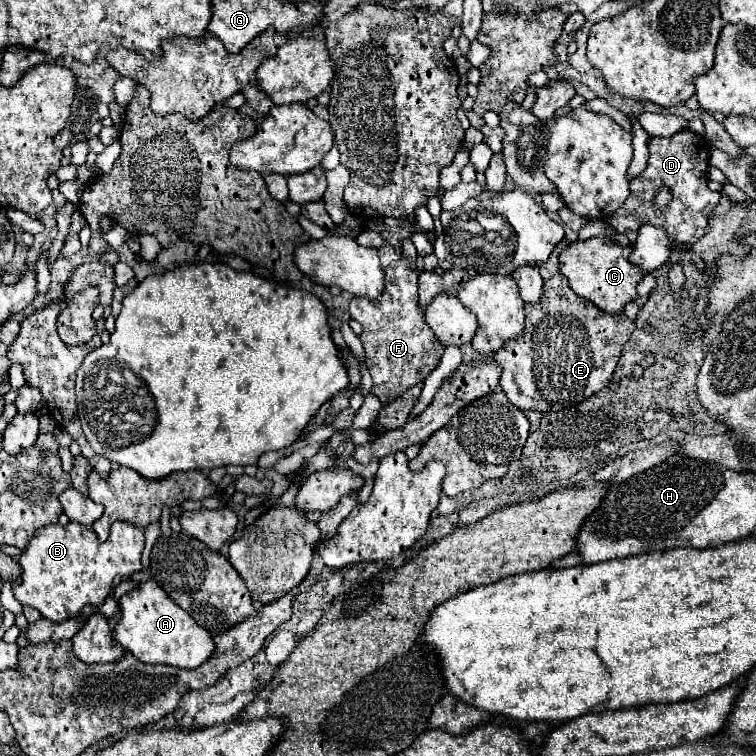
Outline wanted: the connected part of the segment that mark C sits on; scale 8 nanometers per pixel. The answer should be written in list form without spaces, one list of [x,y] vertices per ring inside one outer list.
[[[596,236],[584,242],[572,242],[568,244],[560,254],[560,272],[568,278],[570,288],[582,296],[588,298],[592,304],[596,304],[606,314],[622,314],[624,306],[638,298],[636,286],[644,278],[644,272],[634,266],[628,256],[632,248],[630,246],[618,246],[604,236]]]

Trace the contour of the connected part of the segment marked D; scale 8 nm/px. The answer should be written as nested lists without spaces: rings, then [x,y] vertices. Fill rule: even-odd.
[[[680,130],[670,138],[650,138],[648,146],[650,160],[646,170],[642,172],[642,178],[630,182],[630,196],[618,208],[618,212],[608,218],[608,224],[620,234],[628,234],[628,230],[638,232],[642,224],[656,224],[668,230],[670,238],[674,238],[676,242],[694,244],[698,238],[704,236],[708,218],[720,200],[720,194],[712,192],[706,186],[710,142],[700,134]],[[660,188],[668,188],[672,194],[672,200],[666,208],[658,208],[654,204],[654,198],[660,192]]]

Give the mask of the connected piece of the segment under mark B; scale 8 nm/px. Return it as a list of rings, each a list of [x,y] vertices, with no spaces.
[[[74,522],[66,526],[42,526],[34,532],[18,558],[22,584],[14,584],[14,596],[20,604],[40,610],[44,618],[62,622],[80,614],[86,604],[104,604],[116,576],[132,576],[142,570],[142,550],[144,532],[130,522],[114,522],[106,542],[98,542],[92,530]]]

